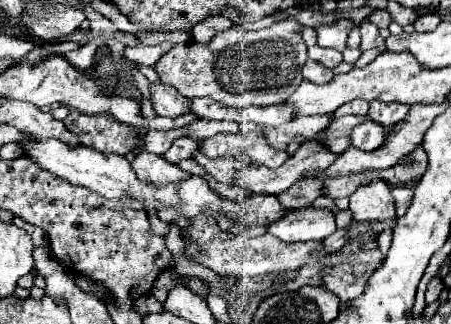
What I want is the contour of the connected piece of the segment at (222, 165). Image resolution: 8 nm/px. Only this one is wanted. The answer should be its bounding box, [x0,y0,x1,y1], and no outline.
[193,151,233,181]

